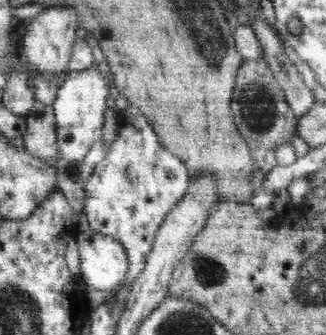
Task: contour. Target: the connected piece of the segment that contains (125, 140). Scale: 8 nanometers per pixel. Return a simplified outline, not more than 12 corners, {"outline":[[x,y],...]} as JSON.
{"outline":[[134,105],[85,184],[84,227],[117,238],[124,281],[186,195],[188,166]]}

